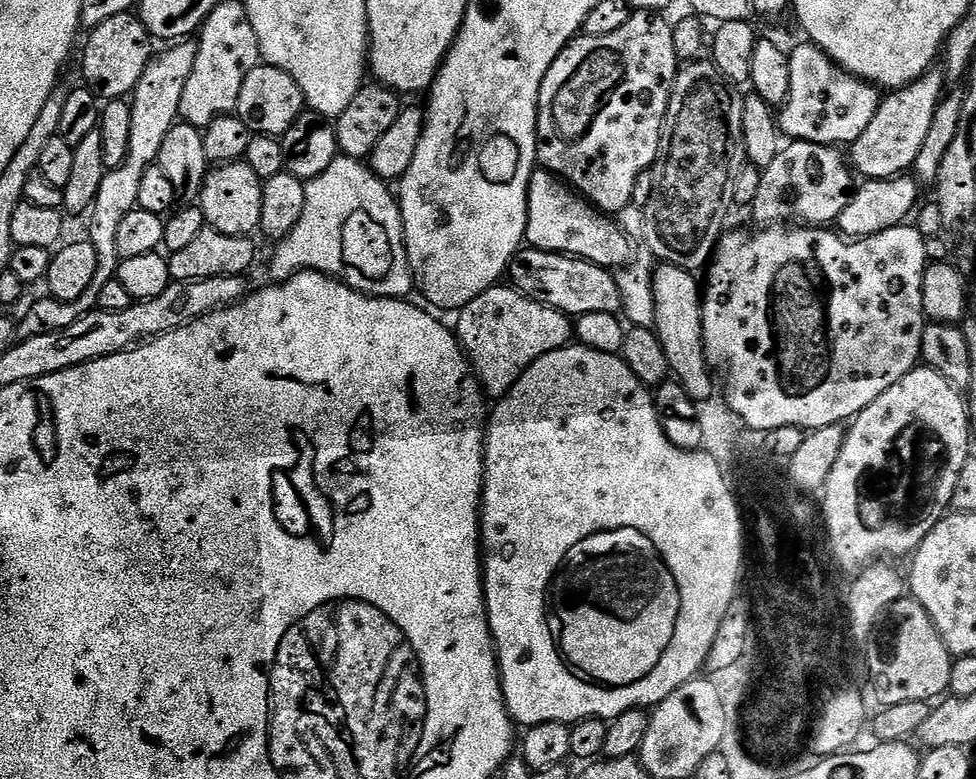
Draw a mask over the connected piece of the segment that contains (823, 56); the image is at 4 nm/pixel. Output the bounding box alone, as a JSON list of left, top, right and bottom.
[778,42,882,146]

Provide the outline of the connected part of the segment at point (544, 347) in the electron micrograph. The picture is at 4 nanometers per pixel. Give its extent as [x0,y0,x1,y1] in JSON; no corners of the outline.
[454,286,574,398]

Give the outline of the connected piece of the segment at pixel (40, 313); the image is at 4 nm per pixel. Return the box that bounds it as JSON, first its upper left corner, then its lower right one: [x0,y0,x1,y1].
[16,38,198,341]

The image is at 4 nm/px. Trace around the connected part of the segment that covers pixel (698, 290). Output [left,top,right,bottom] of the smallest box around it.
[650,263,712,402]

